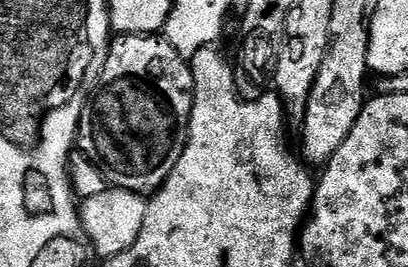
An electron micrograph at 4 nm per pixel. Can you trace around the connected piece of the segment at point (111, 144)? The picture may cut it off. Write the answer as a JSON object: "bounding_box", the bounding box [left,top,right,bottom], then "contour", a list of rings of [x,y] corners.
{"bounding_box":[75,33,193,195],"contour":[[[148,33],[117,35],[112,38],[95,92],[81,111],[81,125],[77,128],[75,145],[99,168],[105,170],[105,179],[110,186],[132,193],[152,195],[169,178],[171,171],[175,171],[175,163],[179,163],[181,152],[189,138],[192,110],[193,70],[190,62],[177,54],[167,38]]]}

